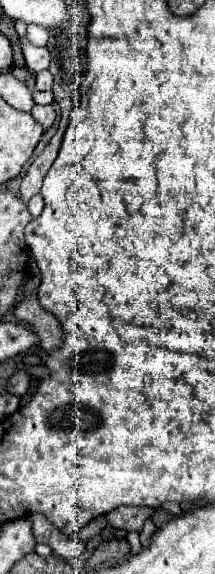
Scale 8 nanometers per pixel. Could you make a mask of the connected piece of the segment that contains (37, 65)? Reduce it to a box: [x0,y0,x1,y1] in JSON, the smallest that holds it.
[20,37,50,72]

